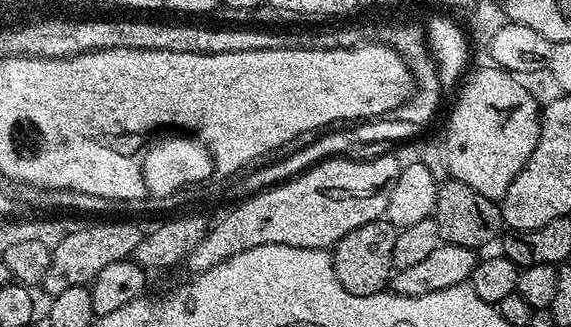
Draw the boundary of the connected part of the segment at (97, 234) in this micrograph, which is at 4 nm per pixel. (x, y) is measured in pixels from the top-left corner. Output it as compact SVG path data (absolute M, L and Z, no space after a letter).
M114 218L109 222L94 222L98 224L90 224L87 228L78 226L62 240L57 241L50 253L50 265L46 277L42 279L41 287L47 288L51 297L56 297L72 286L93 284L96 274L100 274L104 266L112 266L112 262L131 259L136 246L140 246L144 232L126 220L129 219Z

